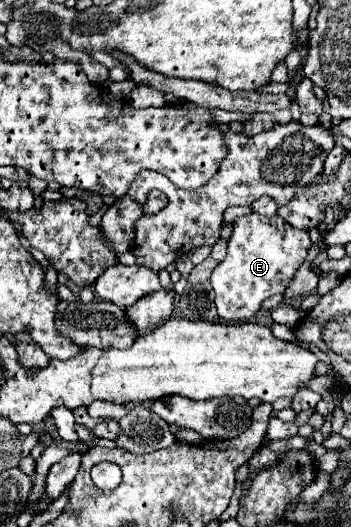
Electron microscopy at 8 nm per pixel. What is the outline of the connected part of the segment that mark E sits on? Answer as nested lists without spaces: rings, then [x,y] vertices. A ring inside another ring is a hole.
[[[251,212],[237,218],[227,244],[227,258],[217,264],[211,274],[219,318],[225,322],[245,322],[253,318],[267,298],[283,294],[291,286],[293,276],[303,264],[309,246],[309,232],[301,232],[299,228],[285,224],[285,220],[281,220],[277,214],[261,216]]]

